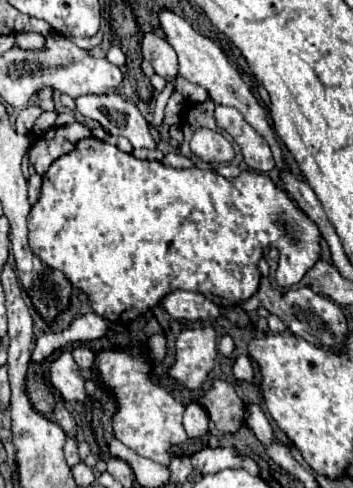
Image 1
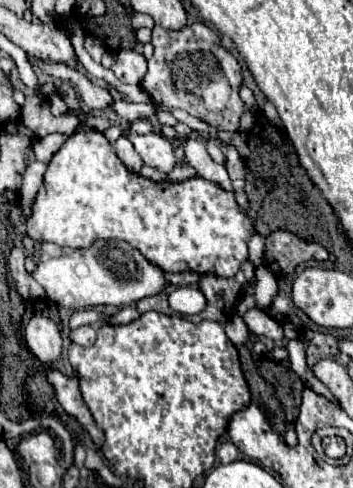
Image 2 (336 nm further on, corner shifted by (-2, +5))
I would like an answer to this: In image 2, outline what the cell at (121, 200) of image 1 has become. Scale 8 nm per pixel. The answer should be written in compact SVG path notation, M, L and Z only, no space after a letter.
M76 131L54 153L44 173L44 183L36 195L32 217L26 221L28 235L34 241L52 241L62 247L90 247L96 239L124 239L134 249L140 249L144 257L158 265L162 271L196 271L212 273L220 277L234 277L240 263L248 259L248 239L252 237L252 221L240 213L234 193L220 189L218 185L192 177L182 183L154 183L138 173L126 169L118 159L108 139L100 131Z

